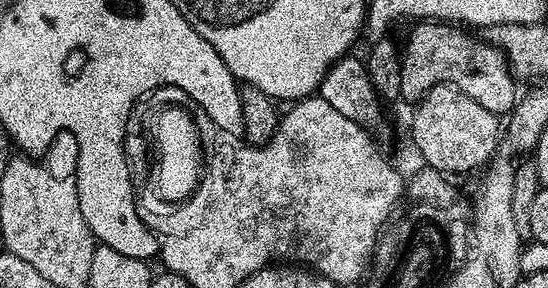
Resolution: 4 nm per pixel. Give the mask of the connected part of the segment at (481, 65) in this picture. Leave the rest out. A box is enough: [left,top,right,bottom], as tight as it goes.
[401,19,519,115]

